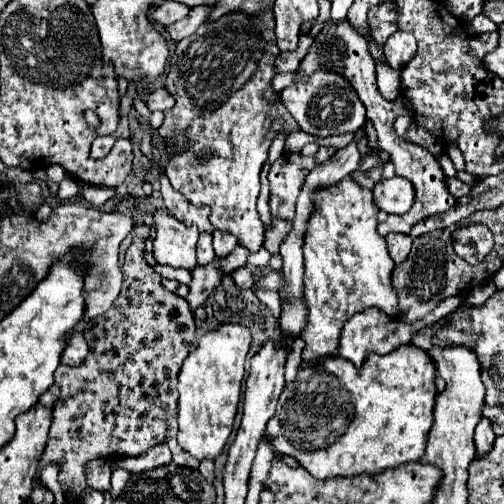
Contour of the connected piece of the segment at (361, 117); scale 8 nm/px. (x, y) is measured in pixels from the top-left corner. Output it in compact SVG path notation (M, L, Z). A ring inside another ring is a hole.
M314 73L308 81L300 81L300 85L284 89L280 91L280 95L284 97L284 105L298 121L302 131L310 135L330 137L364 127L366 109L362 101L356 97L356 91L338 73Z

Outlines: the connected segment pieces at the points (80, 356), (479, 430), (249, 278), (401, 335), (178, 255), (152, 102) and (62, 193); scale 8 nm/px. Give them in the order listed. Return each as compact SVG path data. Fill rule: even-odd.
M80 331L72 333L72 341L70 345L66 347L64 351L64 357L62 357L62 365L80 365L86 357L88 357L88 343L84 339L84 335Z
M482 419L476 427L476 435L474 435L474 441L476 441L476 453L488 453L488 449L492 449L492 441L494 441L494 423L490 419Z
M248 267L236 269L236 271L232 273L232 279L234 279L234 283L236 283L240 289L250 289L250 287L254 285L254 275L252 275L252 271L250 271Z
M366 309L366 311L356 313L354 317L350 317L348 323L344 325L342 335L340 335L338 353L340 353L344 359L352 361L356 367L360 367L362 361L364 361L364 355L368 355L370 351L380 353L380 355L390 353L390 351L396 349L398 345L410 343L410 337L412 337L414 331L416 331L414 325L408 325L408 323L404 323L404 321L398 321L398 319L386 315L386 313L380 311L380 309Z
M156 211L154 213L154 259L162 265L196 269L196 241L198 229L186 227L176 217Z
M166 87L152 91L152 95L148 97L148 109L150 111L168 111L174 107L174 103L176 103L176 99L168 93Z
M64 179L60 185L57 193L58 200L71 200L80 193L74 180Z

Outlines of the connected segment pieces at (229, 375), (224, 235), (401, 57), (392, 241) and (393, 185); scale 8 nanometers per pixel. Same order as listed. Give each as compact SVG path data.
M224 323L204 335L186 357L178 375L178 445L198 461L216 459L234 427L244 379L244 361L250 349L250 331L240 323Z
M214 231L214 249L216 255L226 257L234 247L238 245L238 239L228 231Z
M396 31L394 35L388 37L388 41L384 43L384 55L386 61L394 67L394 69L402 69L414 55L416 55L416 39L412 37L412 33L406 31Z
M388 233L386 243L388 243L388 251L390 251L392 259L396 263L402 263L410 253L412 239L410 239L410 235L404 235L404 233Z
M392 177L374 185L374 201L386 213L408 213L414 205L416 191L414 185L404 177Z

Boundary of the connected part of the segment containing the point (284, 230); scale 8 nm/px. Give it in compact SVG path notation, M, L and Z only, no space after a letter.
M272 219L272 223L266 229L266 239L264 239L264 247L270 253L278 253L280 243L284 241L284 237L288 235L288 231L292 229L292 223L286 219Z

